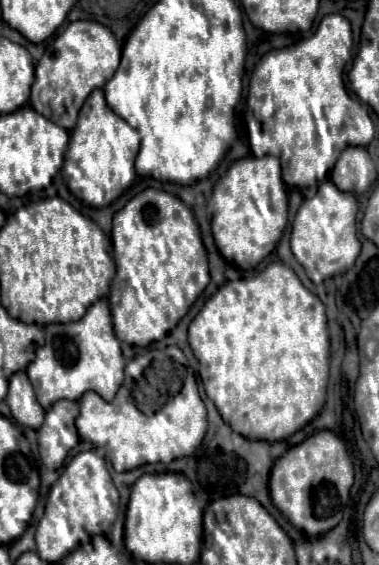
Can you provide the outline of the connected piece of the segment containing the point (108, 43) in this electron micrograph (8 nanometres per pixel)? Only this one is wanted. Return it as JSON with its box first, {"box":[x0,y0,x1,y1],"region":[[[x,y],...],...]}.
{"box":[31,21,121,131],"region":[[[73,21],[61,35],[53,39],[45,55],[35,67],[35,83],[31,87],[31,105],[43,117],[71,131],[77,123],[77,113],[93,89],[101,89],[117,71],[121,45],[115,35],[95,21]]]}

